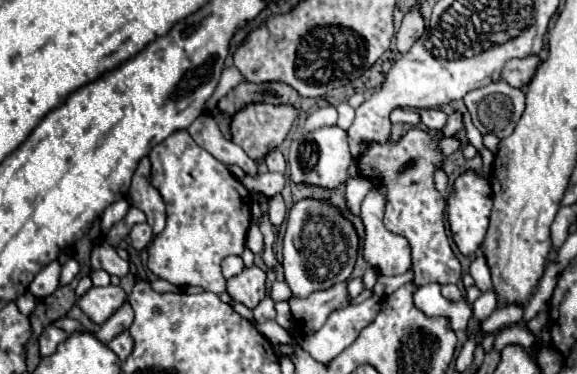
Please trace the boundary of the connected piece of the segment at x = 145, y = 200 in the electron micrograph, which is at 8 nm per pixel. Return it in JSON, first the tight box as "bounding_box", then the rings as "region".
{"bounding_box":[129,157,165,235],"region":[[[143,157],[133,175],[133,183],[129,189],[129,203],[139,207],[147,215],[147,223],[153,233],[159,235],[165,229],[165,201],[161,193],[151,185],[151,161]]]}

